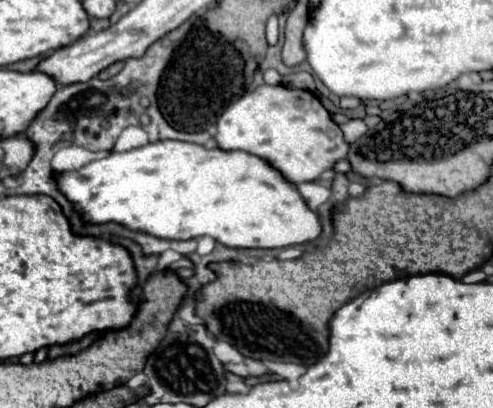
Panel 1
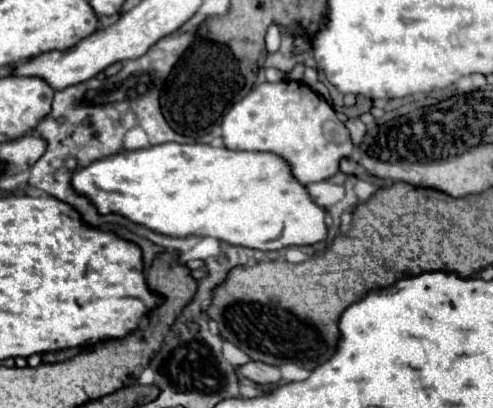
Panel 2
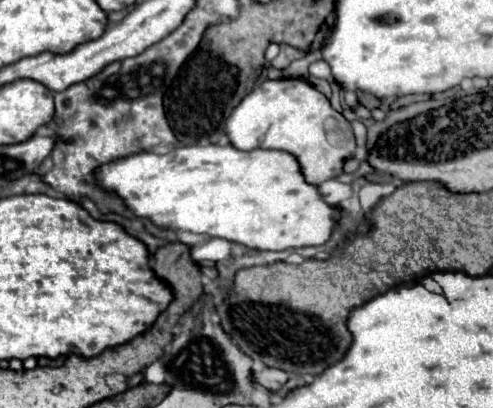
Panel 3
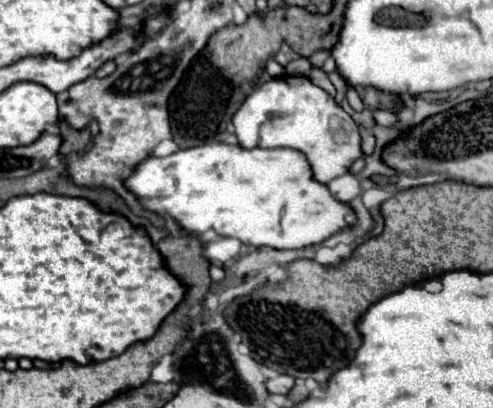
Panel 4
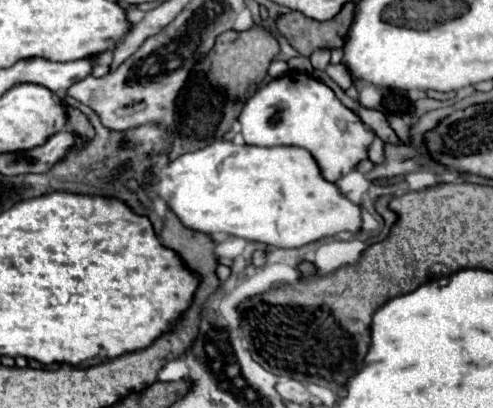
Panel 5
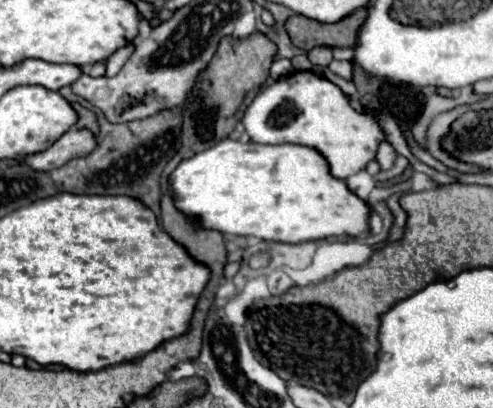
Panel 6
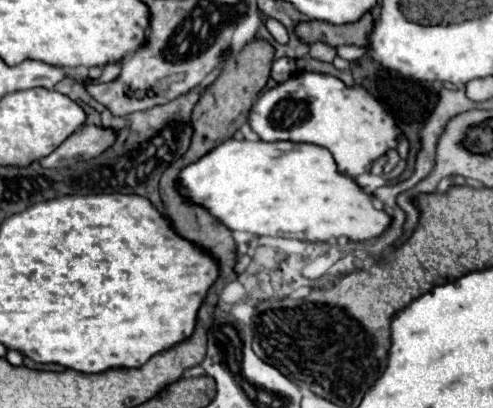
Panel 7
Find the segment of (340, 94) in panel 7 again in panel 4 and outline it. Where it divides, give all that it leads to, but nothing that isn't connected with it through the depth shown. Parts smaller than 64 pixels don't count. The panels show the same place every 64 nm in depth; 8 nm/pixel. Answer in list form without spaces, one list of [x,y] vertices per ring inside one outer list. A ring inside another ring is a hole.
[[[280,76],[280,78],[272,78],[272,80],[264,82],[242,102],[240,110],[232,118],[232,124],[236,126],[236,136],[238,136],[242,148],[286,146],[286,148],[296,148],[296,150],[304,152],[312,166],[314,180],[318,180],[322,184],[328,184],[330,180],[344,176],[348,172],[348,168],[352,166],[352,162],[362,156],[362,136],[360,136],[358,124],[352,120],[350,114],[346,114],[342,110],[342,106],[336,104],[336,100],[326,90],[316,86],[306,76]]]

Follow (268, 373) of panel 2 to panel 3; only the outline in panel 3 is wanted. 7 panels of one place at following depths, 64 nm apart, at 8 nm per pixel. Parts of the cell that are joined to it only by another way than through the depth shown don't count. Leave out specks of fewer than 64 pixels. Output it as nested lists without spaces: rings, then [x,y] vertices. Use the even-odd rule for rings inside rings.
[[[266,368],[262,372],[254,372],[254,380],[272,392],[278,392],[288,382],[288,374],[276,368]]]

